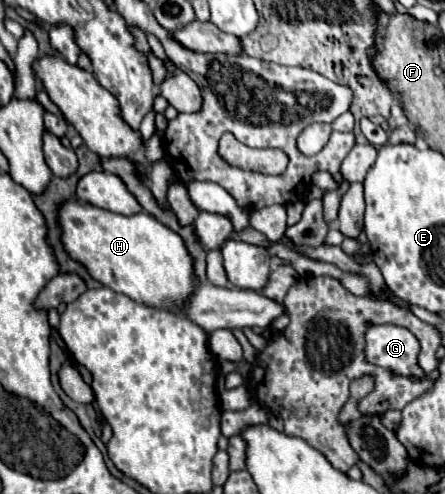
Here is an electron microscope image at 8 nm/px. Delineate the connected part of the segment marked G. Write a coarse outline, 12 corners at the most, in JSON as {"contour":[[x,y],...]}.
{"contour":[[369,324],[365,362],[393,376],[427,378],[419,340],[395,324]]}

